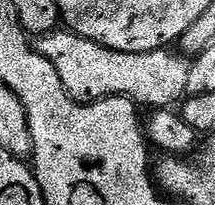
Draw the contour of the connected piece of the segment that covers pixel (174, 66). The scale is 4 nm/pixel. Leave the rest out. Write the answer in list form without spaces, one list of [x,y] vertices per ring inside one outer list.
[[[71,30],[42,35],[35,47],[57,68],[67,94],[81,103],[126,96],[143,108],[171,108],[182,103],[187,94],[191,62],[171,48],[132,54],[117,52]]]

